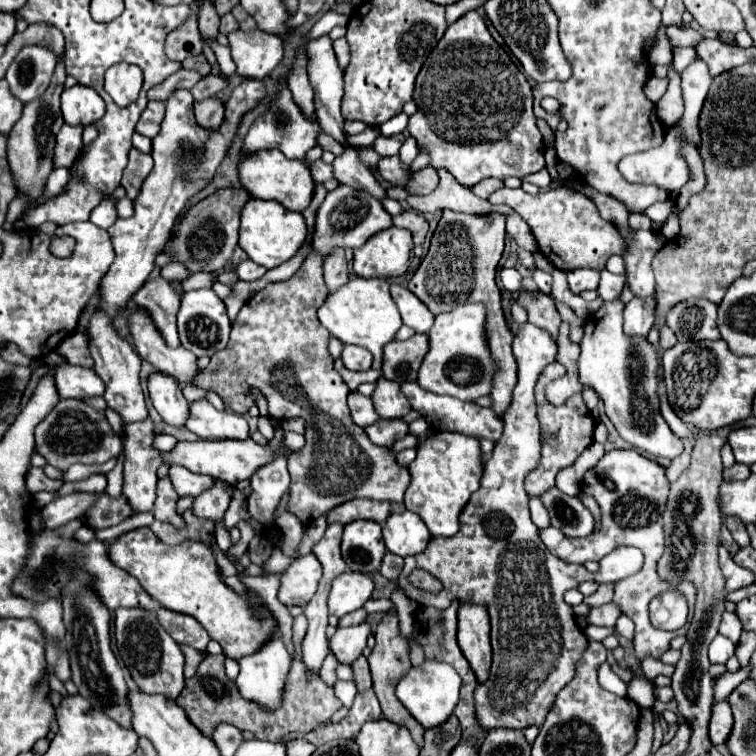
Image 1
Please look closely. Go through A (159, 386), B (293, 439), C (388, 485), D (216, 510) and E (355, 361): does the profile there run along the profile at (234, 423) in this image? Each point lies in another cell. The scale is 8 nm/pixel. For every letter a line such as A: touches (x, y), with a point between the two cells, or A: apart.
A: touches (188, 416)
B: apart
C: touches (235, 411)
D: apart
E: apart

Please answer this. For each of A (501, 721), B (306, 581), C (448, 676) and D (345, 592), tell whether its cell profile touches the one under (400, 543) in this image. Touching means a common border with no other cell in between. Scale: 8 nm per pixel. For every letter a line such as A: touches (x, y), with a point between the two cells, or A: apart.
A: touches (420, 552)
B: apart
C: apart
D: apart

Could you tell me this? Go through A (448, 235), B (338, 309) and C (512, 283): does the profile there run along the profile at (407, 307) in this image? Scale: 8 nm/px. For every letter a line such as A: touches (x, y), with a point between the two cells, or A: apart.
A: touches (417, 296)
B: touches (395, 304)
C: apart

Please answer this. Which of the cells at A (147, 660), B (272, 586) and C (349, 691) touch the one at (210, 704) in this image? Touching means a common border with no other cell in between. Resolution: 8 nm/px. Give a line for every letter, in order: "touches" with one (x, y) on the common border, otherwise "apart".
A: touches (182, 689)
B: touches (292, 636)
C: touches (337, 696)

